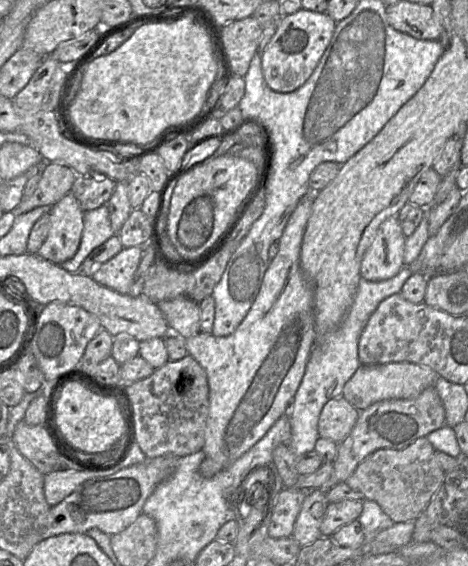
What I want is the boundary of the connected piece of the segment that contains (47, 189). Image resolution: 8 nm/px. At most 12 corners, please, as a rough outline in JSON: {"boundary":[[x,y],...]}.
{"boundary":[[45,162],[41,180],[16,215],[53,206],[77,178],[70,167]]}

